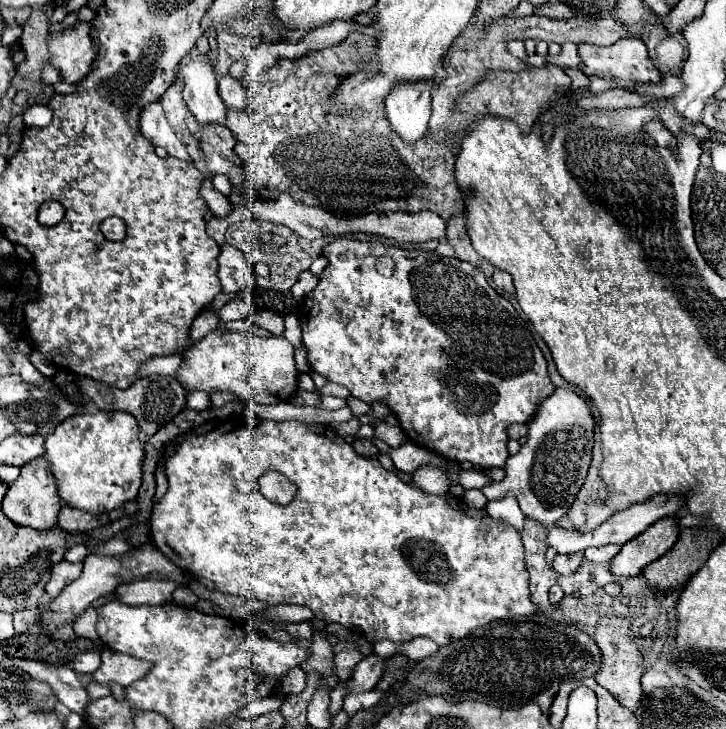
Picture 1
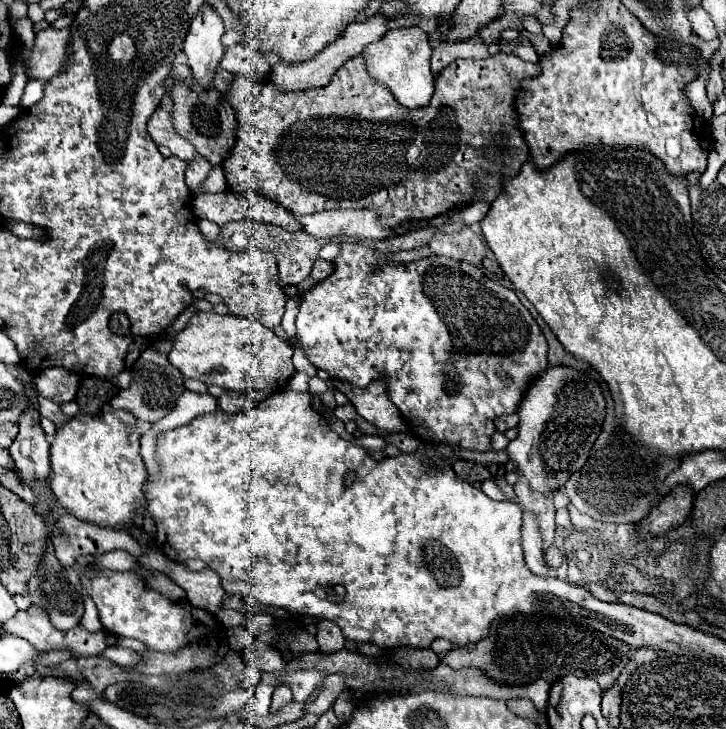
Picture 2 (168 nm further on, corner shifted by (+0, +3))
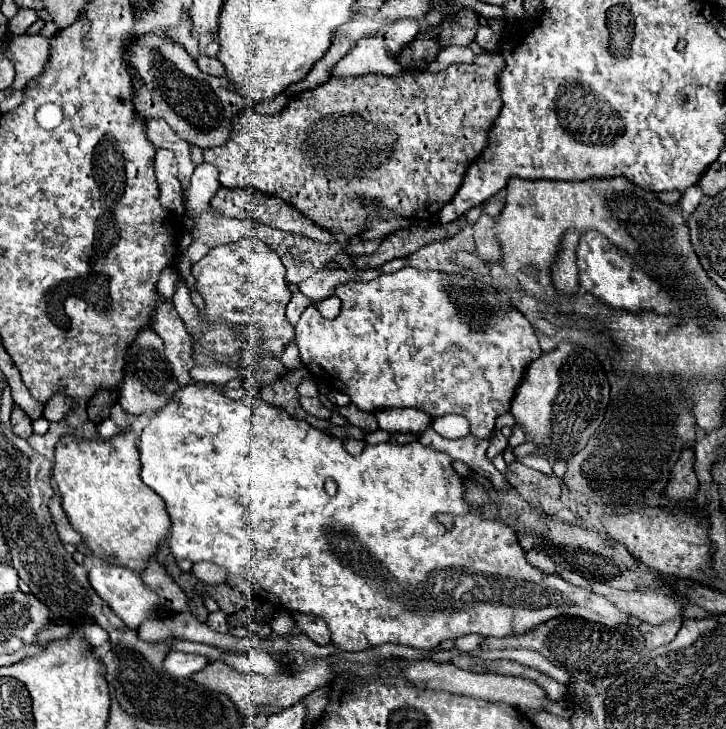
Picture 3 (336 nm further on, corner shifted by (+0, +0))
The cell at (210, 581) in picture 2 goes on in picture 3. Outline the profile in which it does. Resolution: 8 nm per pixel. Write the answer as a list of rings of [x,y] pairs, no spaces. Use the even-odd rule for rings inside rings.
[[[208,561],[196,563],[194,573],[196,573],[196,579],[200,579],[204,585],[226,583],[226,571],[224,571],[224,567],[220,567],[216,563],[208,563]]]

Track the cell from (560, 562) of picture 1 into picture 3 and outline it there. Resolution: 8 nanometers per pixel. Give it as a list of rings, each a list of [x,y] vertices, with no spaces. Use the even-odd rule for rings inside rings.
[[[532,549],[532,551],[528,551],[528,553],[526,553],[526,559],[528,559],[530,565],[538,567],[540,571],[556,573],[556,563],[554,563],[552,557],[550,557],[546,551],[542,551],[542,549]]]

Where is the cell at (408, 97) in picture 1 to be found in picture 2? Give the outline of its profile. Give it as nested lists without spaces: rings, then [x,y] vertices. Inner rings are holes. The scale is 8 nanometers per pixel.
[[[420,26],[410,28],[394,28],[388,30],[382,40],[368,44],[364,48],[364,60],[366,68],[376,82],[384,84],[394,98],[406,106],[406,108],[422,108],[430,102],[430,96],[434,94],[434,76],[430,72],[430,44],[428,36]]]

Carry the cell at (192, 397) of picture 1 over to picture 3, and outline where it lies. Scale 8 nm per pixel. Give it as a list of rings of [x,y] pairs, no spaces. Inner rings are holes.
[[[216,365],[216,367],[192,367],[190,379],[198,381],[198,383],[216,383],[216,385],[226,385],[226,381],[238,377],[242,379],[242,375],[234,369],[226,369],[224,365]]]

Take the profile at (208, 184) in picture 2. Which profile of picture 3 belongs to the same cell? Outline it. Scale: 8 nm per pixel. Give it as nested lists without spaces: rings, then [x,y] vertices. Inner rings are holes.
[[[202,163],[194,169],[188,187],[184,189],[182,197],[184,197],[184,211],[188,217],[196,217],[198,213],[202,213],[206,207],[210,207],[210,199],[216,195],[216,191],[220,189],[220,181],[218,181],[218,171],[214,165],[210,163]]]

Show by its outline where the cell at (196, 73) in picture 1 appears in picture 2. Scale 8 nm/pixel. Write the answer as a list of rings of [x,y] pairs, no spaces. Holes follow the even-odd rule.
[[[210,4],[200,6],[200,12],[192,18],[192,24],[188,28],[184,52],[188,56],[194,80],[206,88],[208,84],[212,84],[212,76],[224,56],[224,46],[220,42],[222,34],[224,24],[216,8],[212,8]]]

